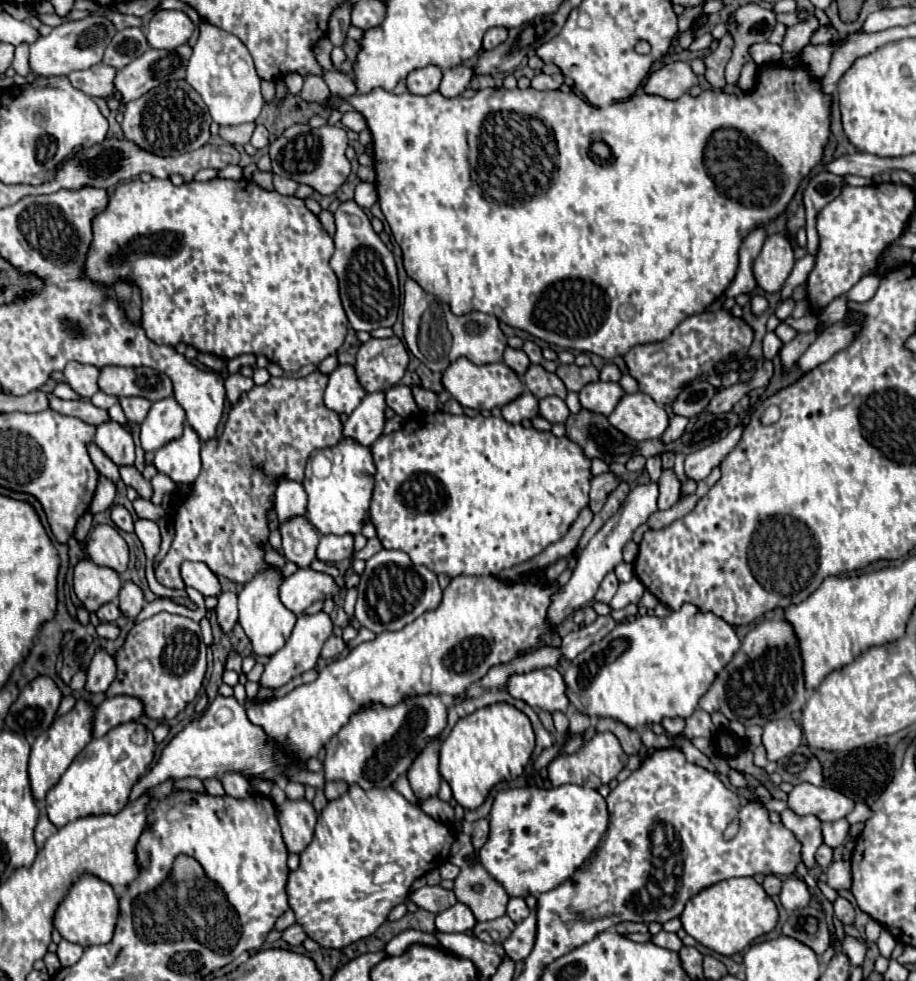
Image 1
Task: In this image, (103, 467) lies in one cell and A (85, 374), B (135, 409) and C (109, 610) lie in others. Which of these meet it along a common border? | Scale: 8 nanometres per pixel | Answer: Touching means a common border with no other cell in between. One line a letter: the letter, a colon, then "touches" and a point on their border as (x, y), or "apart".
A: apart
B: apart
C: apart

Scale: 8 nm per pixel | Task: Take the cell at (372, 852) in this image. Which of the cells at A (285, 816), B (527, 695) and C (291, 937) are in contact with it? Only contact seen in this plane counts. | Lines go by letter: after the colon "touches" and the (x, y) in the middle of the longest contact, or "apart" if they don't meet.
A: touches (313, 834)
B: apart
C: touches (302, 928)

